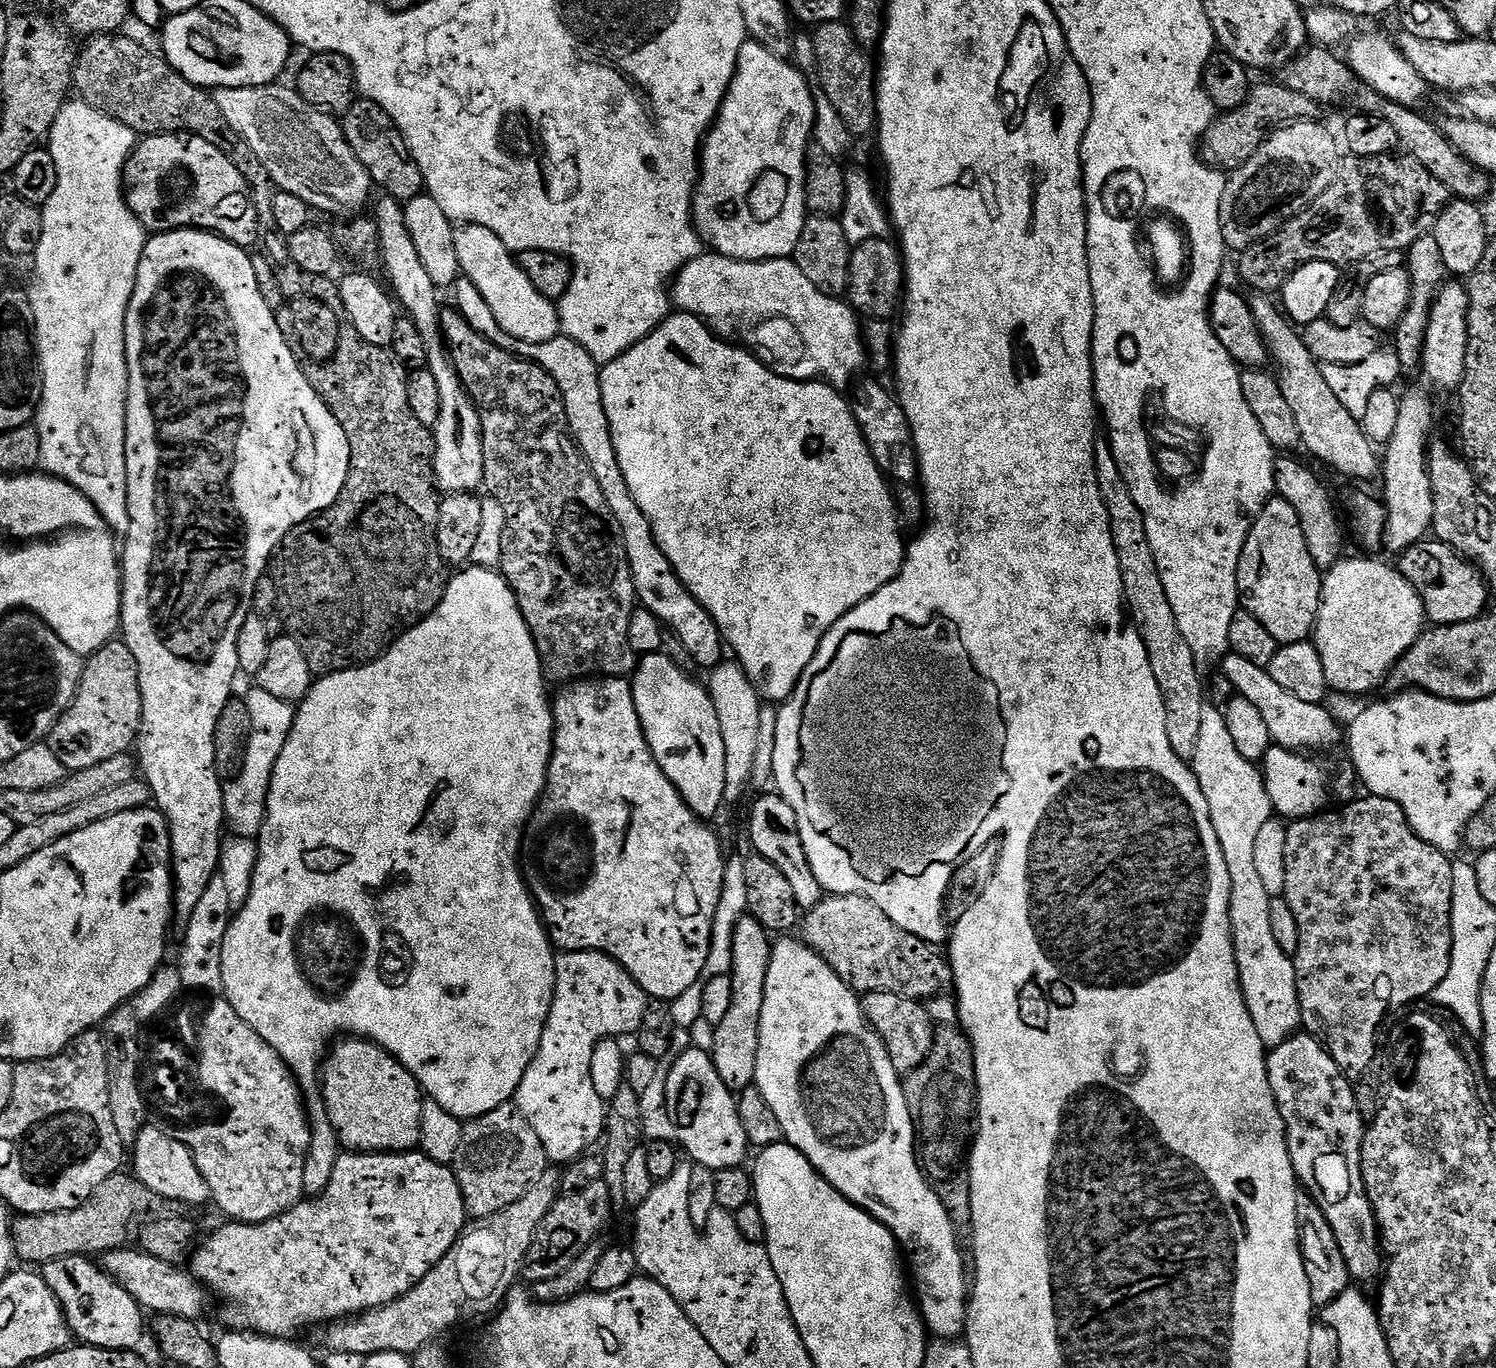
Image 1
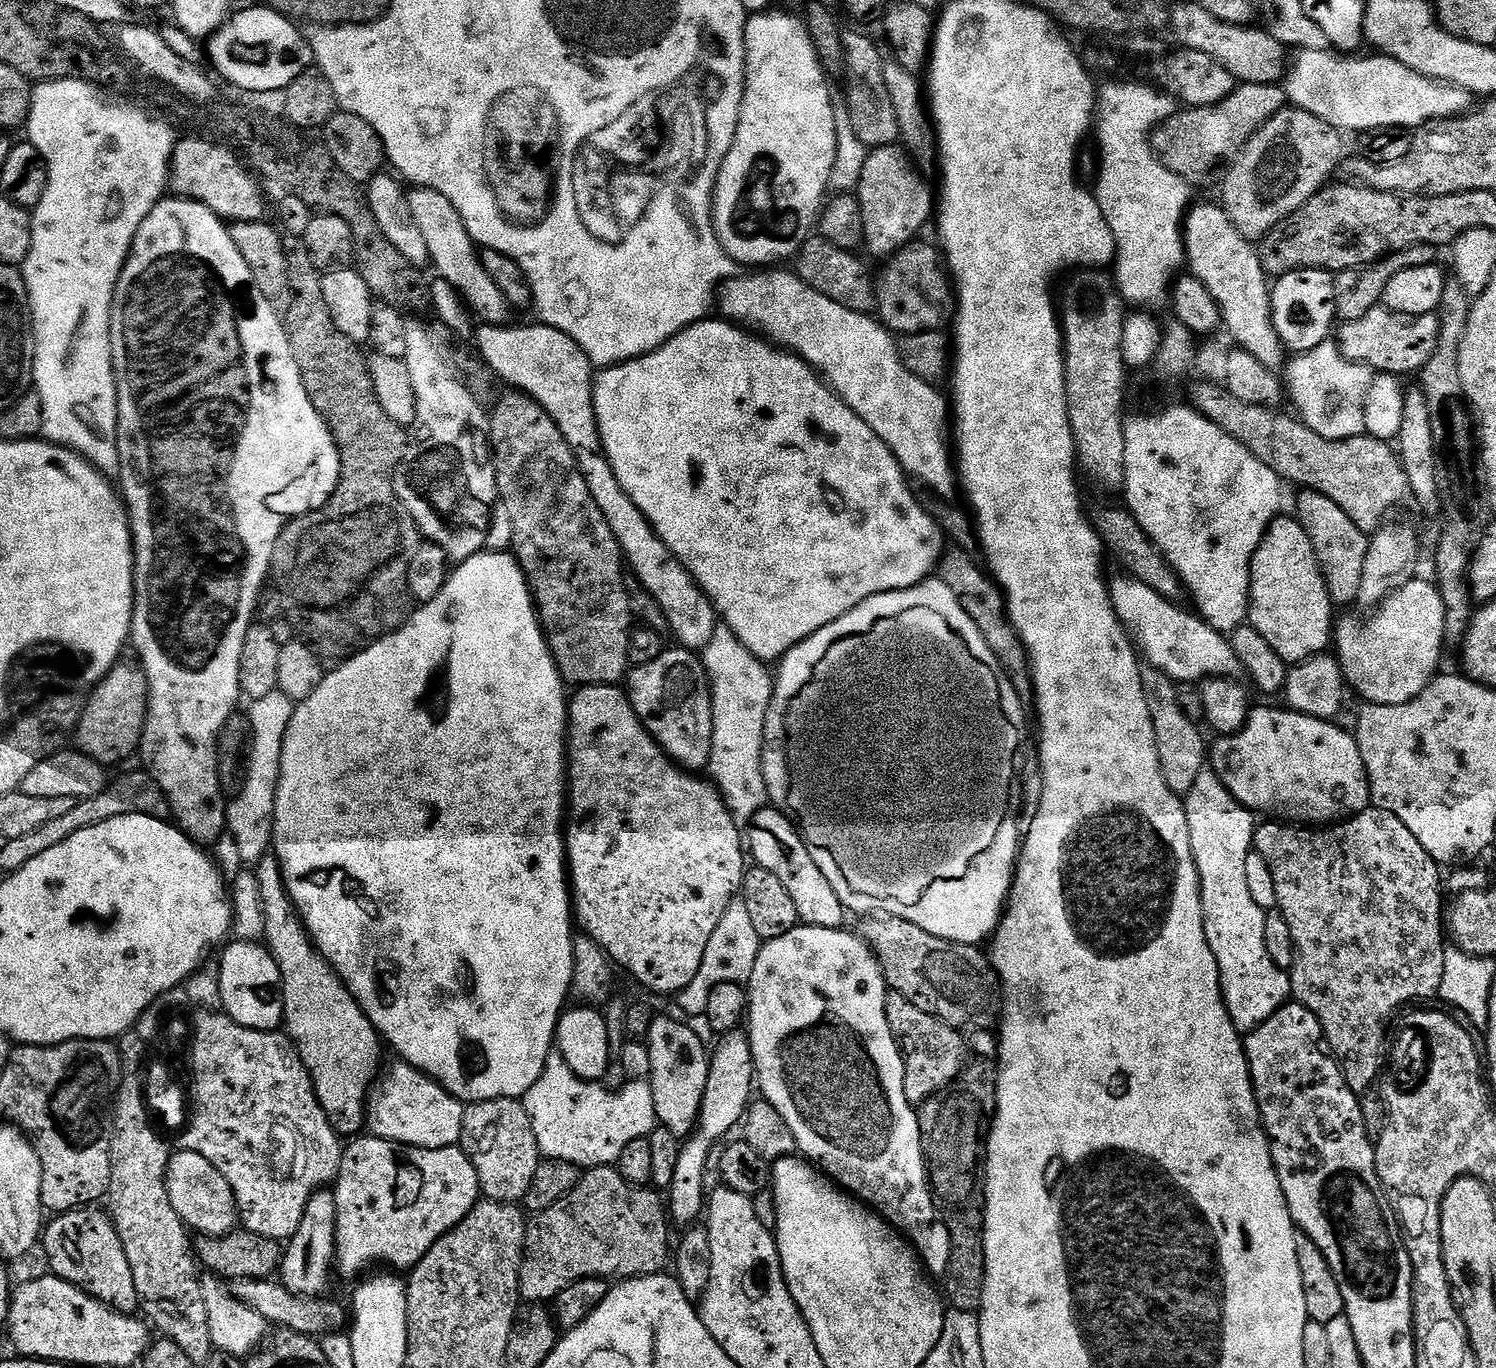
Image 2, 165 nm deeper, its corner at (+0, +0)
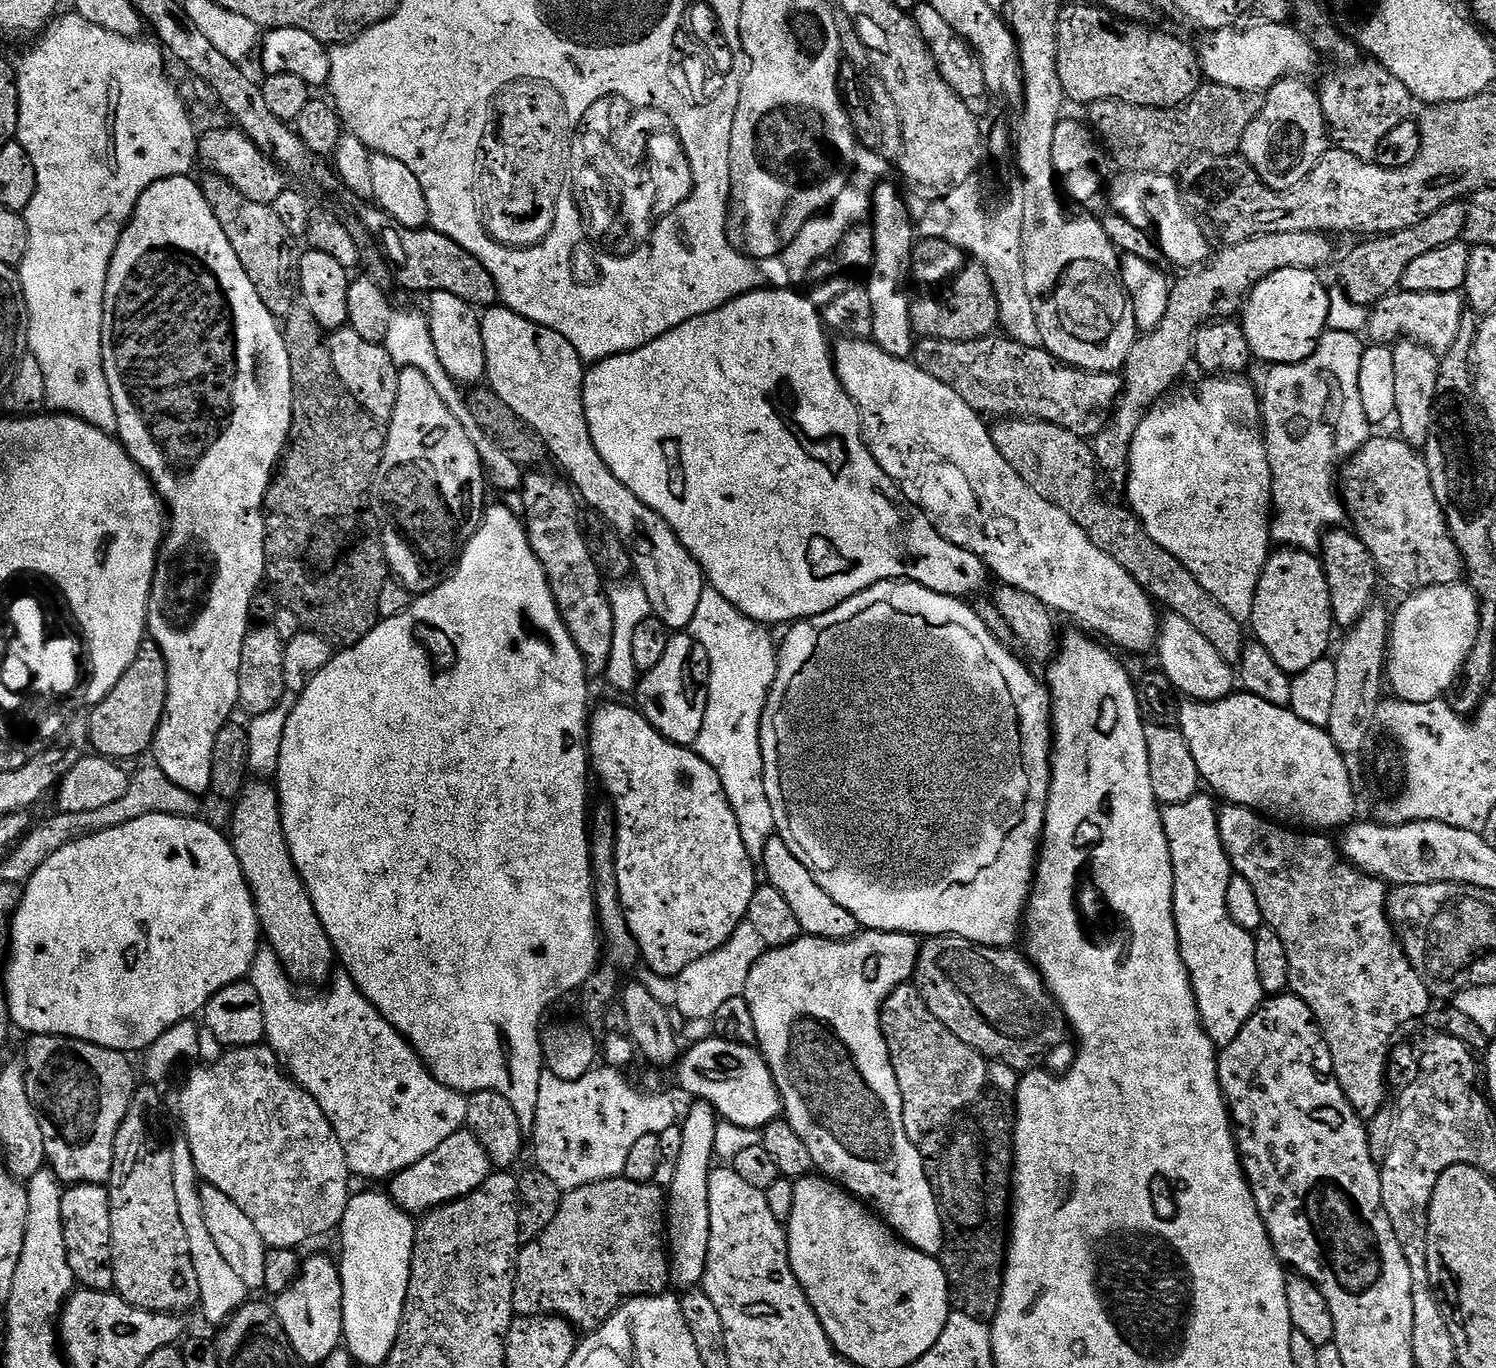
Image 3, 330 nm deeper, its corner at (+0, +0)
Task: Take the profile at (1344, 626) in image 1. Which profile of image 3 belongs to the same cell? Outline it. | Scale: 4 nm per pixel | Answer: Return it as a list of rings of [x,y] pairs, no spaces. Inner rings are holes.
[[[1457,582],[1455,584],[1439,584],[1433,588],[1424,588],[1421,592],[1413,592],[1407,597],[1408,600],[1392,616],[1392,635],[1388,641],[1388,663],[1386,665],[1386,684],[1390,689],[1391,695],[1398,700],[1405,700],[1411,704],[1421,704],[1431,700],[1441,699],[1447,690],[1455,682],[1460,673],[1464,670],[1464,663],[1470,654],[1470,646],[1474,646],[1474,638],[1478,634],[1478,622],[1480,621],[1480,604],[1476,600],[1474,590],[1469,588],[1467,583]]]

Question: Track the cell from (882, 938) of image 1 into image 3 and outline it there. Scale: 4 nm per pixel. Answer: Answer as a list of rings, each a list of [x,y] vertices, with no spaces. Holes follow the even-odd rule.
[[[930,936],[920,945],[920,953],[916,959],[914,983],[916,989],[922,994],[922,998],[930,1010],[930,1014],[934,1014],[934,1018],[938,1018],[938,1022],[942,1022],[942,1026],[946,1026],[946,1030],[950,1030],[950,1034],[962,1038],[962,1042],[966,1042],[966,1046],[970,1046],[989,1061],[997,1060],[998,1062],[1006,1062],[1006,1066],[1010,1066],[1015,1072],[1023,1074],[1035,1069],[1039,1065],[1036,1063],[1043,1056],[1050,1055],[1063,1042],[1064,1035],[1069,1035],[1070,1029],[1067,1020],[1064,1018],[1064,1011],[1060,1009],[1059,1002],[1053,998],[1048,987],[1044,985],[1044,979],[1040,977],[1039,970],[1032,966],[1032,961],[1028,959],[1023,951],[1015,952],[1016,950],[1012,946],[1007,948],[987,948],[981,944],[975,944],[966,938],[958,938],[957,936]]]

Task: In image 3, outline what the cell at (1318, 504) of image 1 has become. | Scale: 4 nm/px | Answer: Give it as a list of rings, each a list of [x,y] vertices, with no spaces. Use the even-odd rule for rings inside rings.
[[[1337,526],[1324,536],[1322,563],[1330,590],[1333,625],[1341,630],[1353,628],[1368,609],[1373,607],[1372,595],[1376,592],[1376,583],[1381,583],[1382,580],[1380,569],[1376,566],[1376,559],[1355,531]]]

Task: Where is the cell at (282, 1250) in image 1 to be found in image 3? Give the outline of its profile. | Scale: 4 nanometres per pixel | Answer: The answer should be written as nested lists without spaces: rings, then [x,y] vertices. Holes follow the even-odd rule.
[[[461,1130],[446,1138],[446,1142],[442,1142],[442,1146],[434,1150],[434,1154],[426,1154],[422,1162],[393,1176],[390,1181],[390,1195],[392,1201],[404,1211],[427,1214],[443,1204],[460,1200],[466,1194],[478,1190],[493,1171],[494,1165],[488,1157],[486,1146],[471,1130]]]

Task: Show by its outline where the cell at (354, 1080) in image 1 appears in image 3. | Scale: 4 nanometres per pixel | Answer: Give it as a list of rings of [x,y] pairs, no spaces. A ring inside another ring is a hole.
[[[249,782],[245,784],[244,791],[240,793],[238,799],[235,801],[234,807],[236,809],[232,812],[232,832],[230,831],[230,839],[232,842],[232,849],[238,858],[238,866],[242,866],[242,874],[248,883],[248,889],[252,892],[252,900],[256,904],[256,913],[260,919],[260,930],[263,939],[266,941],[267,947],[273,948],[278,954],[278,958],[282,962],[282,966],[286,970],[286,974],[297,985],[305,986],[304,984],[324,984],[327,985],[334,975],[334,967],[337,963],[336,952],[332,949],[332,939],[326,934],[326,930],[322,926],[322,922],[318,918],[318,910],[314,910],[314,902],[310,898],[310,894],[306,890],[306,886],[302,882],[302,878],[298,874],[298,870],[294,866],[294,858],[290,854],[290,846],[286,842],[286,834],[282,830],[282,814],[280,813],[280,794],[275,787],[268,782]]]

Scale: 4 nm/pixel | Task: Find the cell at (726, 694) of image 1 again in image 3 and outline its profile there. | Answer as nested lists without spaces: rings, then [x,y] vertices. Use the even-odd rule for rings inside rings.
[[[711,586],[704,589],[690,629],[691,636],[708,651],[708,705],[694,751],[703,760],[710,762],[718,778],[722,778],[722,790],[726,790],[726,798],[734,810],[734,818],[738,818],[738,830],[742,830],[742,843],[746,845],[746,854],[750,854],[754,862],[763,861],[766,842],[770,842],[770,838],[776,831],[774,810],[770,806],[770,798],[766,798],[764,763],[760,745],[760,723],[768,701],[768,692],[776,681],[778,659],[777,641],[772,641],[772,636],[768,632],[771,631],[765,625],[739,612],[733,604],[726,602],[726,598],[722,598],[722,594],[718,594],[716,588]]]

